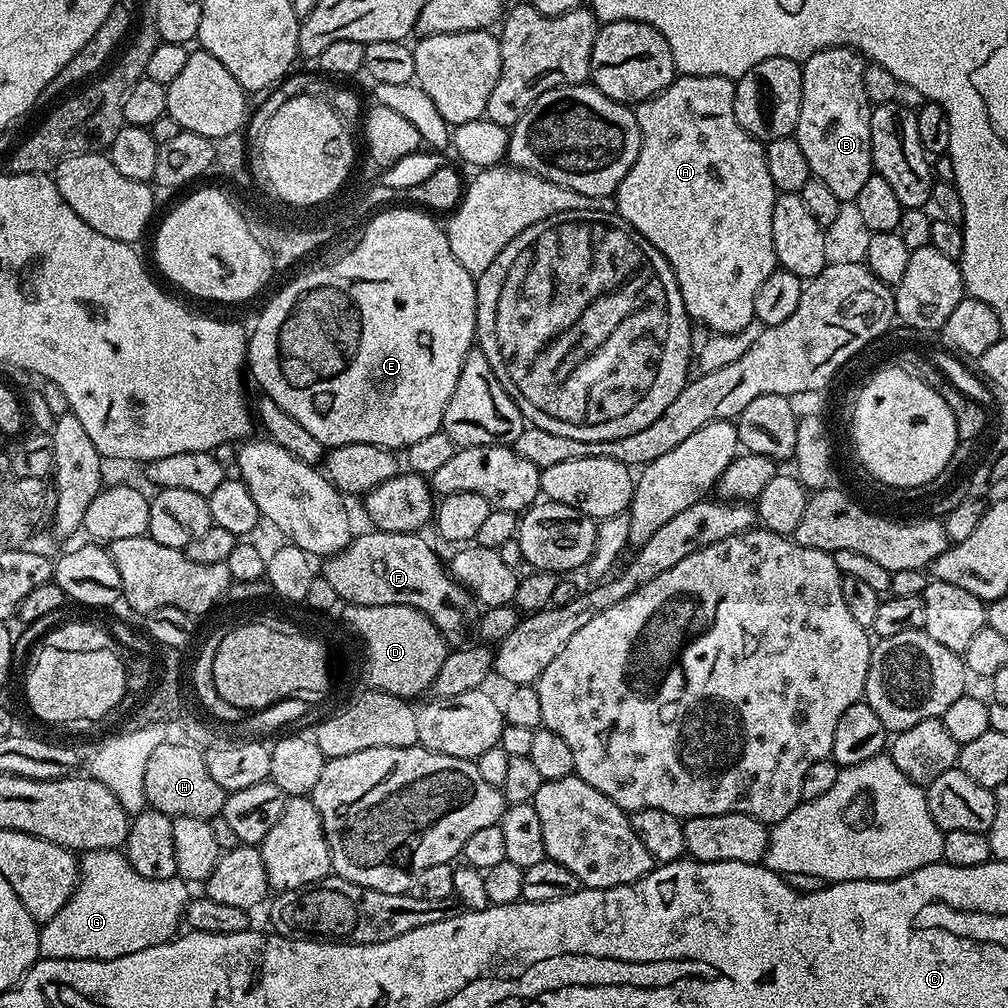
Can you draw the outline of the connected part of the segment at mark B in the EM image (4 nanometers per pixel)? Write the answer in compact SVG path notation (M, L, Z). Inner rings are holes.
M824 48L803 61L802 67L802 110L794 133L796 141L802 146L802 154L806 154L806 162L810 162L813 177L826 182L841 202L855 201L866 178L874 175L870 146L870 118L874 105L864 85L866 61L855 48Z

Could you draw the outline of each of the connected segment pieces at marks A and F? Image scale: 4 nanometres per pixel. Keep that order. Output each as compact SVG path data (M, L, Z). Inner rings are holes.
M677 75L666 90L662 90L650 100L644 100L635 105L636 121L640 127L640 149L634 166L622 178L620 185L616 187L614 199L616 212L626 223L634 226L638 234L642 234L647 240L668 259L672 267L672 273L682 294L682 302L686 306L689 317L697 325L704 325L710 333L722 335L734 334L742 330L754 320L754 302L762 282L770 278L772 272L777 271L778 261L774 242L772 241L772 215L774 214L774 202L778 195L774 182L770 182L770 170L766 170L766 154L764 144L755 140L750 133L738 126L738 118L734 118L734 94L736 85L727 76L681 76Z
M371 530L372 532L364 532L353 535L352 541L348 543L341 552L335 552L333 556L327 557L323 561L322 575L326 578L326 582L330 582L330 586L334 586L334 594L341 601L347 602L349 605L355 606L361 604L367 608L374 606L411 606L414 610L418 610L422 614L426 614L426 618L430 618L430 622L434 622L434 626L438 631L451 634L451 632L460 632L468 624L468 615L472 612L472 604L474 605L474 597L468 589L463 588L460 583L452 576L451 571L440 561L440 556L423 540L423 535L414 532L381 532L379 530Z

